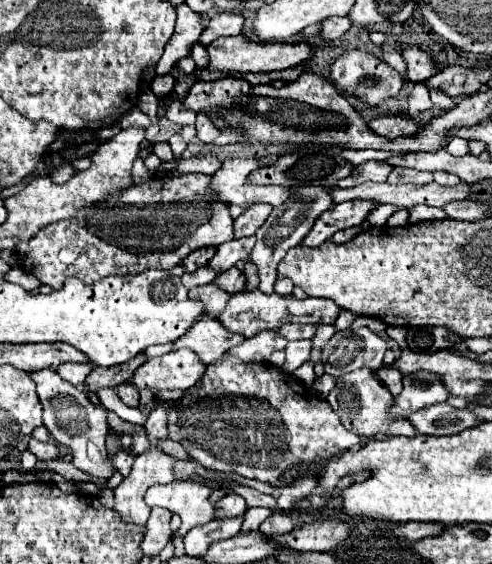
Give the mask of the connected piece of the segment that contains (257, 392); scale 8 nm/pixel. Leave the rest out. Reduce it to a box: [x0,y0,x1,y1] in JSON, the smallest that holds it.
[167,355,361,487]

